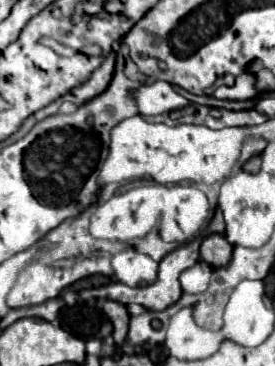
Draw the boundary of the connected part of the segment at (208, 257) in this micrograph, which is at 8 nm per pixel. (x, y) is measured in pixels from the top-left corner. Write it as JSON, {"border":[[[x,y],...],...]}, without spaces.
{"border":[[[211,234],[201,244],[201,260],[213,268],[221,268],[231,260],[233,246],[225,240],[223,234]]]}

